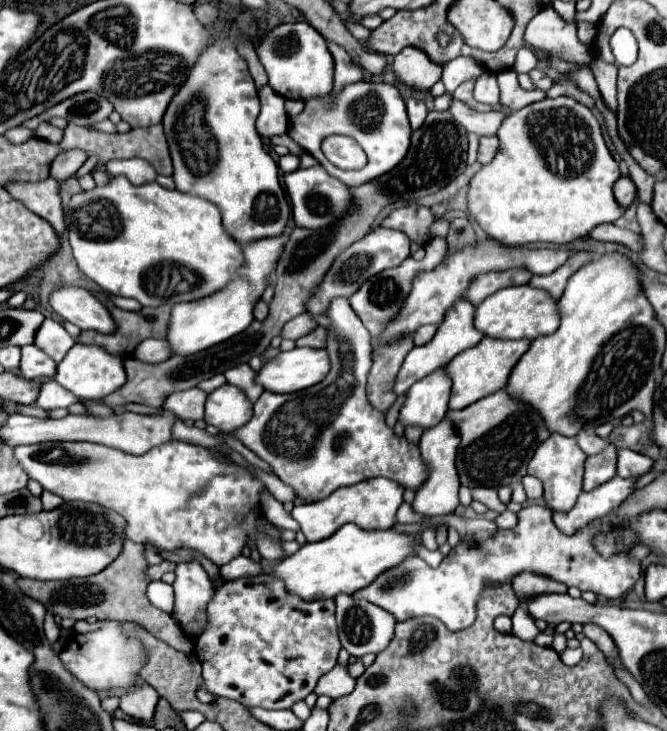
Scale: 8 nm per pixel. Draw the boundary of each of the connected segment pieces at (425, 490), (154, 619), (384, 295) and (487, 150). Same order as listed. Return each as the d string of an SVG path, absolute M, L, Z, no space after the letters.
M443 419L437 427L431 427L429 431L423 433L421 441L419 441L419 451L421 451L421 459L423 463L429 467L427 479L423 481L423 485L415 491L415 499L411 503L413 511L423 515L423 517L435 517L435 515L449 515L455 513L457 505L459 505L459 479L457 479L457 469L455 469L455 453L457 453L457 433L453 431L453 425Z
M125 541L119 557L111 561L101 573L91 575L91 577L77 577L77 579L67 579L67 581L33 581L33 579L17 579L17 587L31 599L39 601L45 605L53 617L73 617L73 619L87 619L87 617L97 617L97 619L113 619L113 621L133 621L147 629L153 637L165 641L177 651L183 653L193 653L195 643L177 629L177 623L173 623L173 617L155 605L149 603L145 595L147 579L143 575L147 563L143 559L143 545Z
M431 239L425 247L427 247L425 259L421 259L421 261L405 259L399 267L385 269L385 271L381 271L379 275L367 279L367 281L353 293L353 297L349 297L353 311L355 311L357 317L363 321L363 325L367 327L367 331L369 331L371 335L379 335L381 329L387 325L387 321L393 319L393 315L397 315L397 311L401 309L401 303L405 301L405 297L407 297L407 293L409 293L409 289L411 289L413 277L415 277L417 273L421 273L421 271L431 271L435 265L441 263L441 259L443 259L445 253L447 253L447 243L445 243L445 239Z
M481 137L479 139L479 155L477 155L477 161L481 165L489 163L493 159L493 155L497 153L497 145L499 145L497 137Z

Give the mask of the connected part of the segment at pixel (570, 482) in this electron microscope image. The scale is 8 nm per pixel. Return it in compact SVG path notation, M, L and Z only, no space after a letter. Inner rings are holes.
M553 433L545 443L541 443L541 447L537 447L533 459L529 461L527 473L541 479L543 499L545 499L547 507L551 507L553 511L569 511L575 505L575 501L581 493L585 459L587 459L587 455L581 451L581 447L577 445L577 441L573 437L563 437L563 435Z

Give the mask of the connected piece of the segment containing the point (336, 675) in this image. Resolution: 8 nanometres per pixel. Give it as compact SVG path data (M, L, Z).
M335 665L329 673L325 673L319 679L315 687L315 695L327 695L331 699L339 699L339 697L349 695L353 689L355 689L355 679L349 677L347 667Z

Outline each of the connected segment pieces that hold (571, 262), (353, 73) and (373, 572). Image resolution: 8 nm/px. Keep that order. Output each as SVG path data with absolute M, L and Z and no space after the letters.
M579 251L577 255L571 255L571 257L567 259L567 263L561 265L559 269L555 269L553 273L549 273L549 275L539 275L539 277L537 277L537 275L531 277L529 285L535 287L535 289L547 291L547 293L551 295L551 299L557 301L557 299L563 295L563 291L565 291L567 279L569 279L579 267L583 267L585 263L589 263L591 257L593 257L593 253L589 253L589 251Z
M327 41L327 47L335 59L335 87L333 87L333 91L341 91L341 87L345 83L355 83L355 81L363 79L363 69L349 59L349 55L345 53L345 49L341 45Z
M347 523L323 541L305 543L297 553L281 559L269 575L281 579L287 593L297 595L305 601L331 599L339 593L353 595L357 589L367 587L379 575L379 571L387 571L389 567L401 563L401 559L407 555L413 555L411 545L411 535L395 533L393 529L365 531L353 523Z

